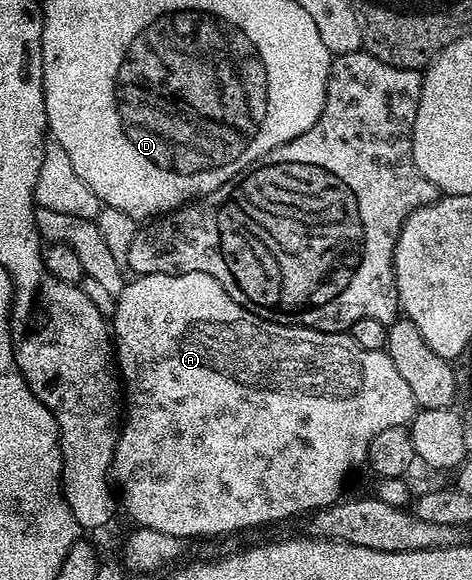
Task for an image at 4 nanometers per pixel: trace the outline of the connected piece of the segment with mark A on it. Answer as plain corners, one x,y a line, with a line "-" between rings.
209,273
141,275
132,280
116,298
113,316
113,350
117,356
117,370
125,384
125,418
110,470
121,492
122,510
124,507
131,514
132,524
194,541
206,535
231,535
246,527
263,527
266,523
279,523
294,515
306,516
322,507
332,507
344,498
343,486
351,470
366,464
367,450
373,437
384,429
407,427
415,416
417,408
413,392
401,373
397,373
393,361
389,361
386,351
361,349
350,334
341,331
318,331
257,317
249,313
249,309
237,305
237,301
233,301
233,297
229,297
229,293
209,277

